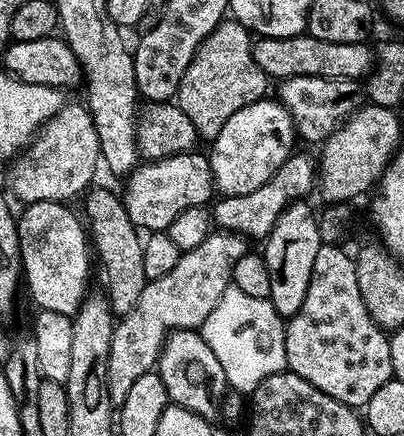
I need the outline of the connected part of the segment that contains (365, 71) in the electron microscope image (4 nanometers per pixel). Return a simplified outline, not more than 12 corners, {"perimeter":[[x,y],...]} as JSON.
{"perimeter":[[307,32],[253,40],[269,79],[318,75],[360,81],[374,68],[364,41]]}

